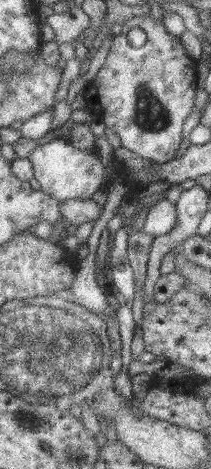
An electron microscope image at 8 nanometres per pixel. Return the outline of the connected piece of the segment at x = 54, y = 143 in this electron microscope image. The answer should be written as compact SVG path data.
M54 138L44 145L36 146L30 152L29 158L41 190L60 202L67 199L88 199L102 187L102 184L112 181L99 156L96 149L88 154L74 148L70 140Z

